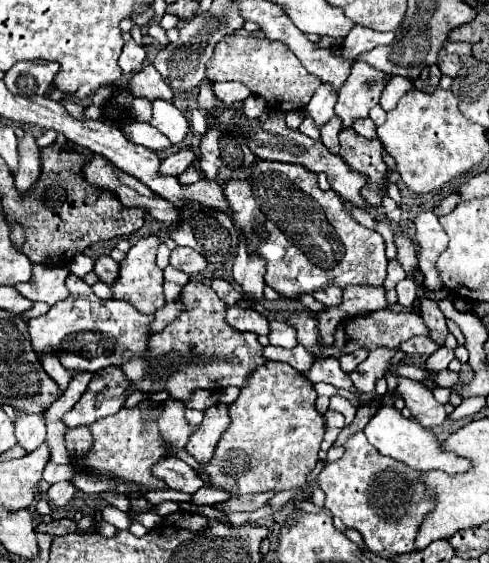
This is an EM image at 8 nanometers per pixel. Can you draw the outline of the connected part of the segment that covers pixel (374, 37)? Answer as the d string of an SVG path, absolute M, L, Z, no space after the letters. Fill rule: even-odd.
M355 25L355 29L351 29L351 33L343 41L341 55L345 61L353 61L359 53L371 51L373 47L379 47L379 45L389 45L393 39L395 39L395 33L379 33L379 31Z

